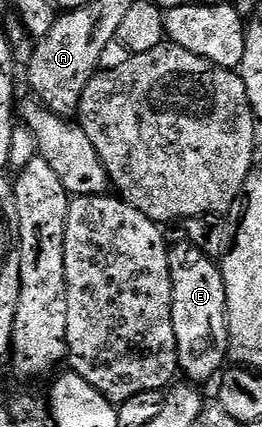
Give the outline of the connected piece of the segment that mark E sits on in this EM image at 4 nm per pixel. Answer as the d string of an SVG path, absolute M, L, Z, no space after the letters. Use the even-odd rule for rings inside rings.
M181 243L169 250L172 323L176 331L178 368L194 383L213 382L223 372L230 352L226 322L226 288L219 262L195 245ZM215 376L215 377L214 377ZM214 377L214 378L213 378Z

